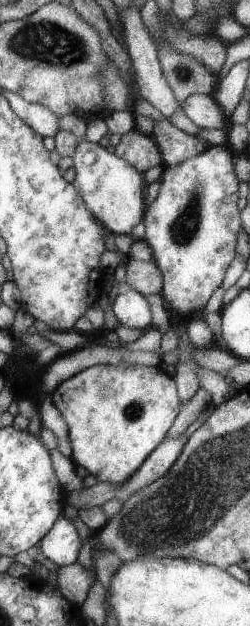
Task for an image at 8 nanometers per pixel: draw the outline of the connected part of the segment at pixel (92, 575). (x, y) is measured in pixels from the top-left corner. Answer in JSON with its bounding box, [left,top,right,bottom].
[57,563,97,606]

